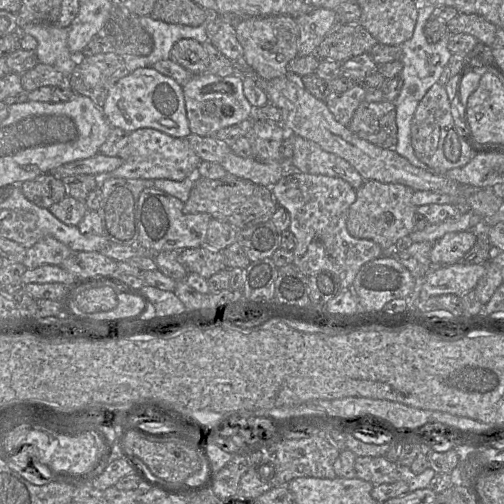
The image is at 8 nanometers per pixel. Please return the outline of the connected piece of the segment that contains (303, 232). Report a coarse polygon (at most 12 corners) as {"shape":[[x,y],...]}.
{"shape":[[289,169],[271,187],[290,215],[293,263],[350,289],[384,255],[355,238],[356,189]]}

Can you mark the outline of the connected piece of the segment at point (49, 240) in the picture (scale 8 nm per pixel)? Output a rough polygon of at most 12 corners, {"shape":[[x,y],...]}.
{"shape":[[53,237],[27,249],[23,265],[60,265],[73,251]]}

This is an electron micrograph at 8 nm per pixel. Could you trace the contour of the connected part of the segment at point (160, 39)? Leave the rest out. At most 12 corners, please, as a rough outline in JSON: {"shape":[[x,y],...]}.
{"shape":[[141,16],[152,36],[147,56],[124,55],[129,72],[169,59],[181,39],[208,41],[205,24],[171,24]]}

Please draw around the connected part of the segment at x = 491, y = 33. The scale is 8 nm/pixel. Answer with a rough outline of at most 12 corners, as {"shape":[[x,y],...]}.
{"shape":[[477,14],[447,23],[450,34],[466,33],[494,47],[498,27]]}

